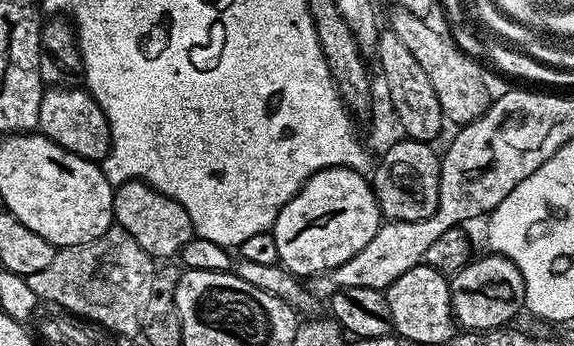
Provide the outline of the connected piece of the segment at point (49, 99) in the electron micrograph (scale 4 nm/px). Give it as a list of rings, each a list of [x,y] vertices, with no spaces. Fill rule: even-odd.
[[[47,87],[42,93],[38,128],[41,135],[56,142],[64,150],[85,160],[100,162],[110,149],[110,123],[104,110],[91,98],[90,93],[81,87]]]

